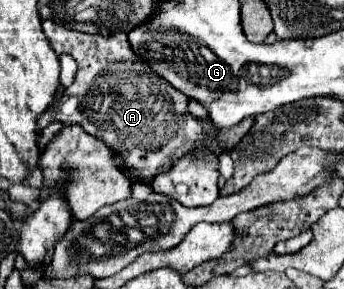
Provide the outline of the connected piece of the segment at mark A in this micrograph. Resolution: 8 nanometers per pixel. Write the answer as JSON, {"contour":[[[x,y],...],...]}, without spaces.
{"contour":[[[43,21],[43,33],[47,35],[53,51],[57,55],[71,55],[79,69],[77,69],[77,77],[73,81],[73,85],[69,85],[61,99],[55,105],[55,111],[47,111],[41,119],[39,119],[39,131],[45,129],[51,121],[61,121],[63,125],[81,125],[85,131],[89,131],[89,135],[95,135],[97,139],[105,141],[117,155],[123,155],[127,159],[125,169],[135,177],[135,179],[153,179],[159,173],[169,171],[183,155],[191,153],[193,149],[203,149],[203,147],[211,147],[213,153],[221,155],[225,153],[223,149],[219,149],[215,139],[207,139],[203,135],[203,127],[201,123],[191,117],[187,113],[187,97],[179,91],[175,91],[169,83],[165,83],[165,79],[161,79],[159,75],[155,75],[147,63],[143,63],[129,47],[127,35],[125,33],[117,33],[117,35],[87,35],[87,33],[79,33],[73,29],[65,29],[53,21]]]}

